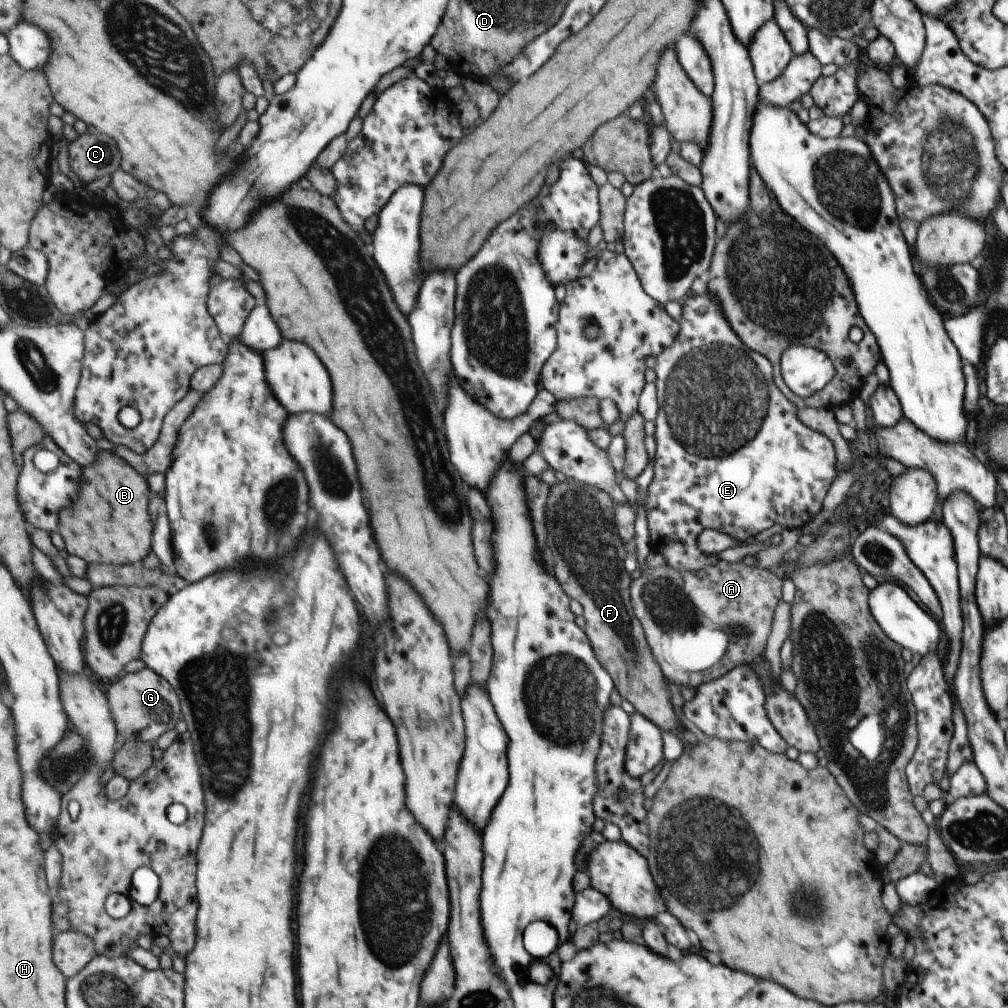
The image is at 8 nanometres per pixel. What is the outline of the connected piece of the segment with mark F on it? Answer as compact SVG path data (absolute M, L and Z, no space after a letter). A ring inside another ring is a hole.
M566 478L550 485L544 506L544 522L547 528L547 552L551 552L551 568L559 584L563 584L562 588L566 591L566 595L582 606L581 616L584 618L582 631L589 637L599 664L613 678L615 690L630 702L638 713L647 717L647 720L658 725L666 733L673 733L682 740L683 744L695 743L697 742L695 737L681 726L674 713L666 679L653 658L640 622L633 614L628 593L631 579L622 567L626 551L614 526L614 503L603 489L584 485L575 479Z

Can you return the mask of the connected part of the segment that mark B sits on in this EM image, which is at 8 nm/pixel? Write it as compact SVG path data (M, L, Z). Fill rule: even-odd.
M102 451L95 464L82 467L83 482L81 490L83 496L74 502L73 507L61 512L59 530L65 538L65 549L69 554L79 556L87 564L105 563L112 565L126 565L141 562L151 552L151 538L153 538L153 522L149 514L151 504L151 490L145 477L132 464L113 451Z

